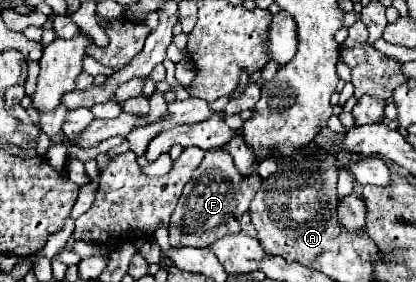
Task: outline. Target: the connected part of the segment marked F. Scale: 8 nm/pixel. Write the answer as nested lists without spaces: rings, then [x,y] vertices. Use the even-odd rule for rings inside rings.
[[[216,148],[208,150],[198,170],[194,170],[192,180],[184,186],[184,192],[178,200],[178,206],[170,218],[170,246],[172,248],[208,248],[218,238],[240,232],[240,218],[248,210],[250,200],[258,192],[260,180],[254,182],[250,178],[242,178],[236,170],[230,154],[226,150]]]

